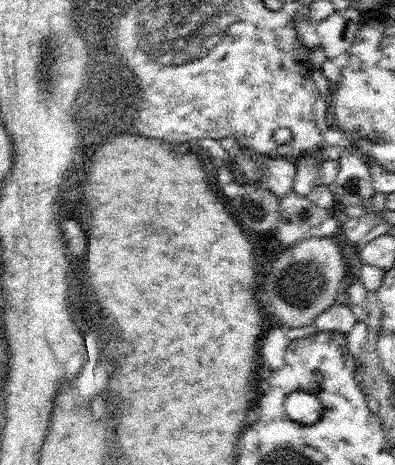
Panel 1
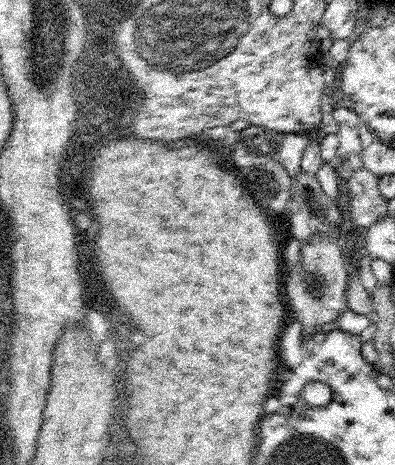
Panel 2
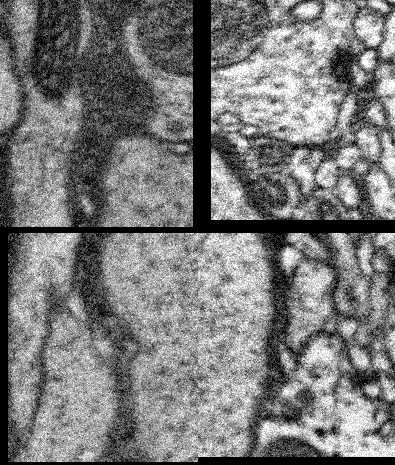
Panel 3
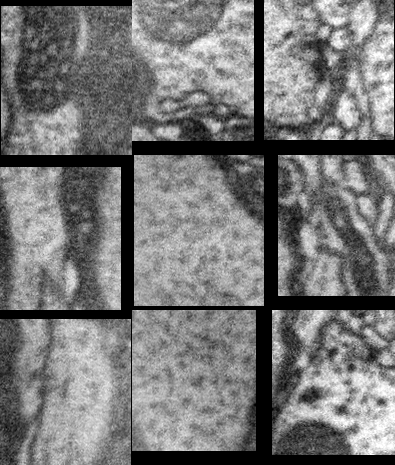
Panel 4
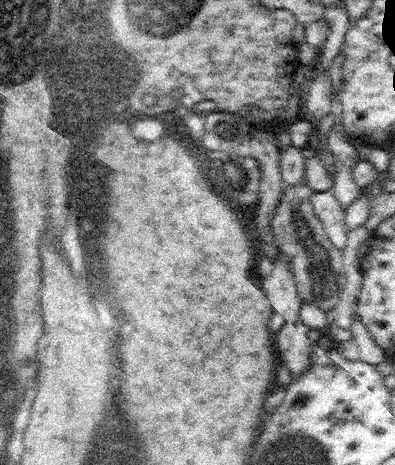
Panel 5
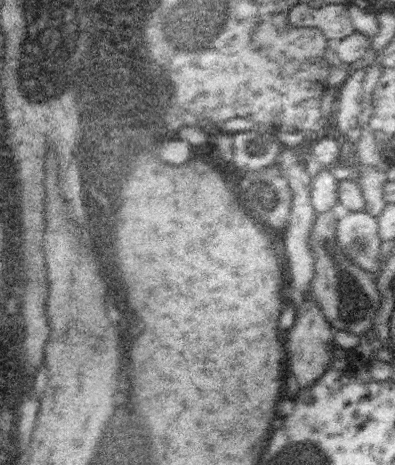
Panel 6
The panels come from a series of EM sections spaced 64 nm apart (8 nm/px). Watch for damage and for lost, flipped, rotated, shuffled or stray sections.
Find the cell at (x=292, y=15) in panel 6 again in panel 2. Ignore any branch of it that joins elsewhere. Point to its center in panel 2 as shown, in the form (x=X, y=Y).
(x=340, y=16)

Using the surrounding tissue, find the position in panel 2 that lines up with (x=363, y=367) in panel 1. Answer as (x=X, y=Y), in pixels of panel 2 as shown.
(x=377, y=357)

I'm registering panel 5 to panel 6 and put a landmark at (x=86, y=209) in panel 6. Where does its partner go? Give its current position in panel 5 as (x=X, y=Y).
(x=79, y=206)

